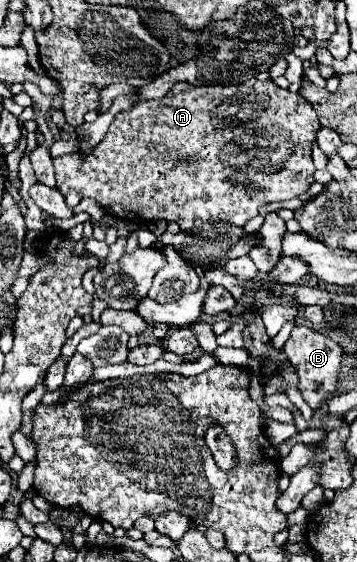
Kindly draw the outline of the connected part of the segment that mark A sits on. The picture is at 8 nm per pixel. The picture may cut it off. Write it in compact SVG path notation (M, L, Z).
M250 78L242 84L234 84L234 86L192 86L188 82L178 82L174 84L174 88L158 100L144 100L138 94L138 88L134 86L106 86L102 90L102 102L100 102L100 112L108 112L112 106L112 98L118 96L126 96L132 100L132 108L130 110L122 110L116 114L114 122L110 124L110 130L106 132L106 136L92 148L90 154L82 154L80 150L72 152L72 154L64 154L60 158L54 158L54 170L56 170L56 188L62 190L62 194L66 196L66 202L70 208L74 208L82 198L92 196L100 208L108 214L122 214L124 222L136 222L136 224L146 224L146 222L154 222L154 220L166 220L166 222L176 222L180 226L182 232L186 230L198 230L208 222L230 222L236 226L246 226L248 220L252 220L254 216L260 214L260 208L264 208L266 204L272 202L284 202L290 198L298 198L304 192L308 192L308 188L314 184L314 160L312 160L312 146L316 144L316 134L320 130L320 122L318 116L314 114L312 104L302 98L302 94L294 94L290 90L278 88L274 84L274 80L256 80Z

